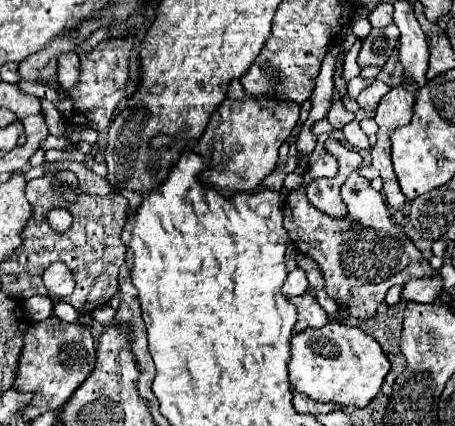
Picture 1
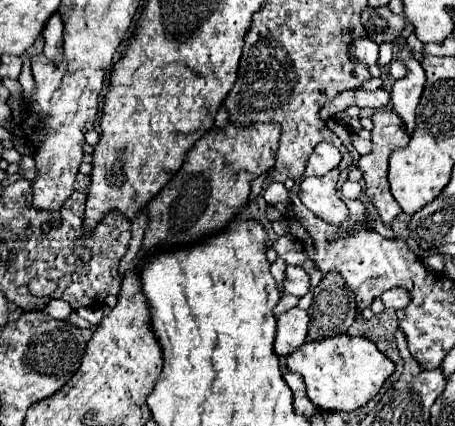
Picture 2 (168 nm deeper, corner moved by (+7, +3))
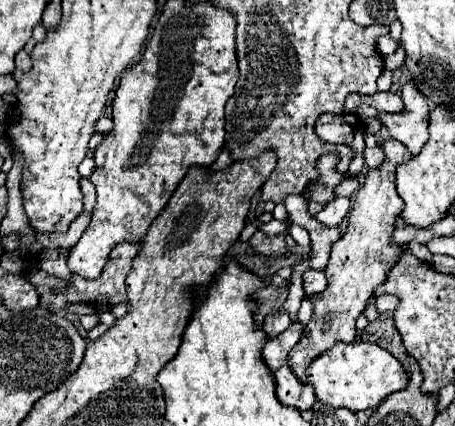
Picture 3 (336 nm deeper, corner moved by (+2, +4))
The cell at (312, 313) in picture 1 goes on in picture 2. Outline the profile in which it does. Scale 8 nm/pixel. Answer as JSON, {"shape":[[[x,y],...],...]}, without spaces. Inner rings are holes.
{"shape":[[[292,307],[286,313],[282,313],[278,317],[274,353],[278,357],[286,357],[288,353],[304,345],[308,337],[308,325],[310,325],[310,315],[300,307]]]}

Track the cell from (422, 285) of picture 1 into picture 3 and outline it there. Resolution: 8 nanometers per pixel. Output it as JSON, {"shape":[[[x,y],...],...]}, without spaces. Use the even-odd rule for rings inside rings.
{"shape":[[[391,294],[377,296],[377,298],[375,298],[375,302],[373,302],[373,306],[375,306],[375,310],[377,310],[377,312],[395,310],[395,306],[397,306],[397,304],[399,304],[399,302],[397,302],[397,298],[395,298],[395,296],[391,296]]]}

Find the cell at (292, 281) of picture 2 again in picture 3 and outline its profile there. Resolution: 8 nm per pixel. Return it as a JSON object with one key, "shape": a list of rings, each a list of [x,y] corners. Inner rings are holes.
{"shape":[[[307,270],[303,274],[303,290],[307,296],[321,294],[325,288],[327,288],[327,278],[323,270]]]}

